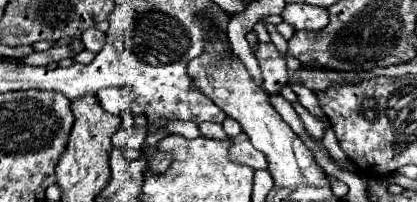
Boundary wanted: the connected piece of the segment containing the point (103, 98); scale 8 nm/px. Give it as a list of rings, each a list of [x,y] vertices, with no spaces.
[[[104,88],[96,94],[100,106],[110,112],[110,114],[122,114],[124,110],[130,108],[132,102],[132,94],[128,94],[128,90],[122,88]]]

